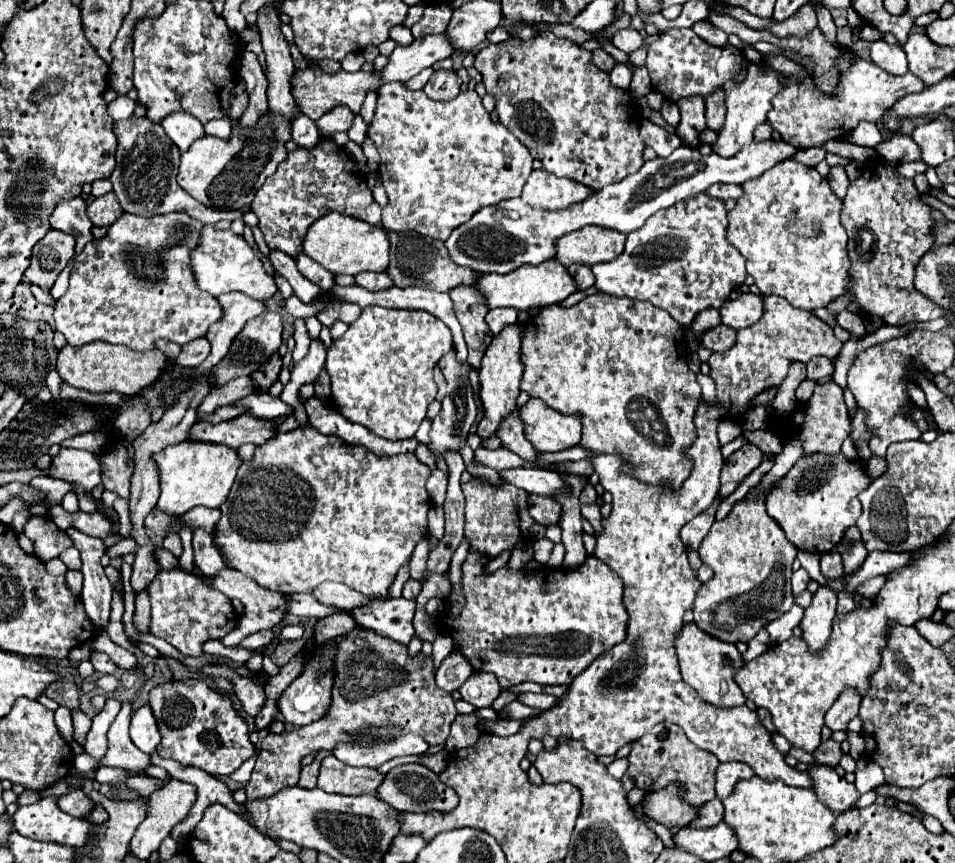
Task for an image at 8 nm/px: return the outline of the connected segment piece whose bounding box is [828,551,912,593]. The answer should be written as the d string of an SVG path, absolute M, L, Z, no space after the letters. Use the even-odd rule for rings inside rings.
M874 551L866 557L864 565L856 571L856 575L852 575L846 583L842 579L836 579L836 581L828 581L832 585L834 591L840 591L842 587L846 587L850 593L854 591L856 585L860 585L862 581L870 579L870 577L876 577L876 575L886 575L894 569L900 569L904 567L906 563L910 563L912 555L910 553L882 553L882 551Z

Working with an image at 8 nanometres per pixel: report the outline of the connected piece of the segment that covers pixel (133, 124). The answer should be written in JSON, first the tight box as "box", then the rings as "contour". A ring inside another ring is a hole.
{"box":[110,117,250,223],"contour":[[[132,117],[126,121],[114,123],[114,133],[118,137],[118,151],[116,151],[116,169],[110,177],[114,185],[114,193],[126,213],[142,215],[142,217],[154,217],[154,215],[166,215],[174,211],[188,213],[192,219],[198,219],[202,223],[216,223],[216,221],[241,218],[250,207],[241,210],[216,211],[212,207],[206,207],[192,199],[178,183],[178,163],[180,163],[180,151],[174,147],[174,143],[168,139],[168,135],[162,131],[158,123],[150,123],[146,117]]]}

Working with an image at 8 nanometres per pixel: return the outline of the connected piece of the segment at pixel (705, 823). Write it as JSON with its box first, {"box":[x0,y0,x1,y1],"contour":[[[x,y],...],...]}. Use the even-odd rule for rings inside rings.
{"box":[690,799,724,829],"contour":[[[712,799],[712,801],[704,803],[698,811],[700,811],[700,817],[690,823],[690,827],[694,827],[694,829],[716,827],[722,821],[722,815],[724,815],[724,807],[722,807],[720,799]]]}

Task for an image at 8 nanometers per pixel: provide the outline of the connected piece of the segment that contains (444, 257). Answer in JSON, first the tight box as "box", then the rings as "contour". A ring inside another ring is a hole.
{"box":[388,231,478,291],"contour":[[[406,231],[406,233],[388,233],[390,239],[390,267],[388,267],[388,275],[394,281],[396,287],[406,289],[406,287],[428,287],[434,291],[450,291],[458,285],[468,285],[474,287],[474,279],[478,279],[476,271],[470,271],[468,267],[460,267],[456,265],[448,251],[446,245],[442,241],[430,239],[430,237],[422,237],[414,231]]]}

